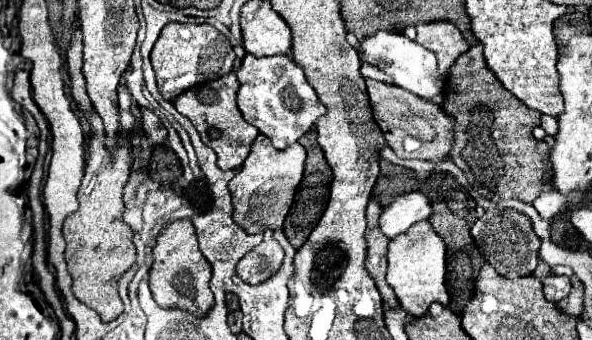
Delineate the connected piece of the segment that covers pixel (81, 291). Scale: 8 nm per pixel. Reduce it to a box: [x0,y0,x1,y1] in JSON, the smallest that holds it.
[64,18,136,322]

